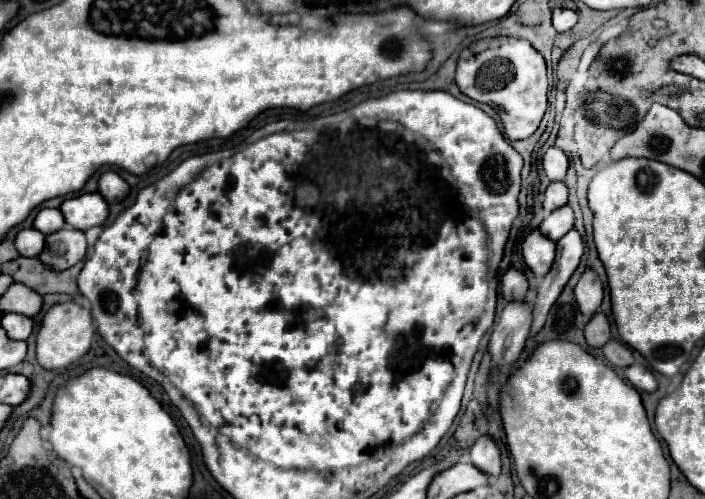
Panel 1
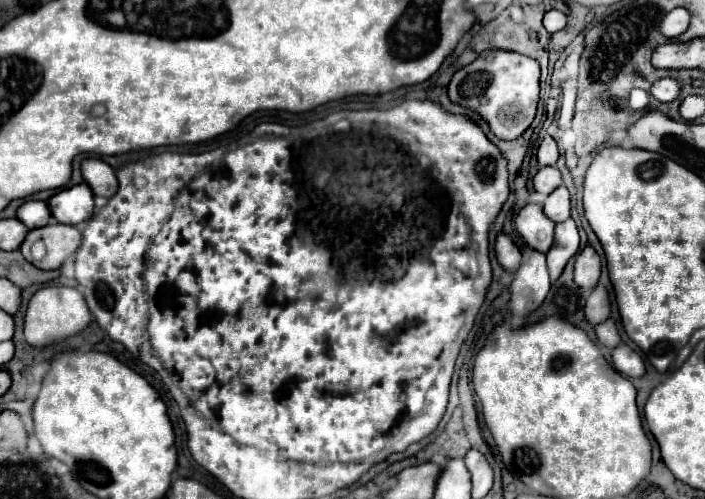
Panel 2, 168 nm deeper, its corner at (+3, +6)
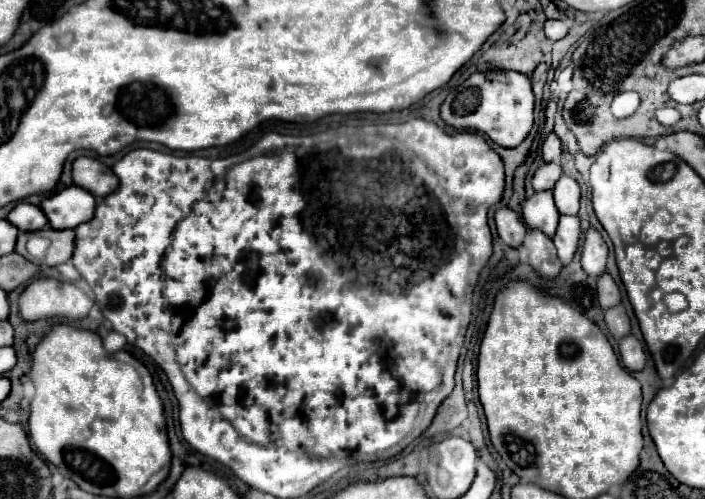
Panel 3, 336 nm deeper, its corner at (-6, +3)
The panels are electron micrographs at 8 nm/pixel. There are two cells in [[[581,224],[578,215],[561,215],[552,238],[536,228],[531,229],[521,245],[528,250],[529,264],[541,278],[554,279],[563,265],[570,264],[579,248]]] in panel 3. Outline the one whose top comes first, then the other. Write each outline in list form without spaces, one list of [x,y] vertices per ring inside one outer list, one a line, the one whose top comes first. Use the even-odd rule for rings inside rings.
[[[578,215],[559,216],[559,223],[557,229],[555,229],[552,241],[555,244],[558,258],[563,265],[570,264],[577,248],[579,248],[579,238],[581,238],[580,226]]]
[[[533,228],[524,238],[521,245],[522,250],[528,250],[528,259],[525,262],[529,264],[541,278],[554,279],[562,269],[556,247],[552,238],[546,236],[544,232]]]

